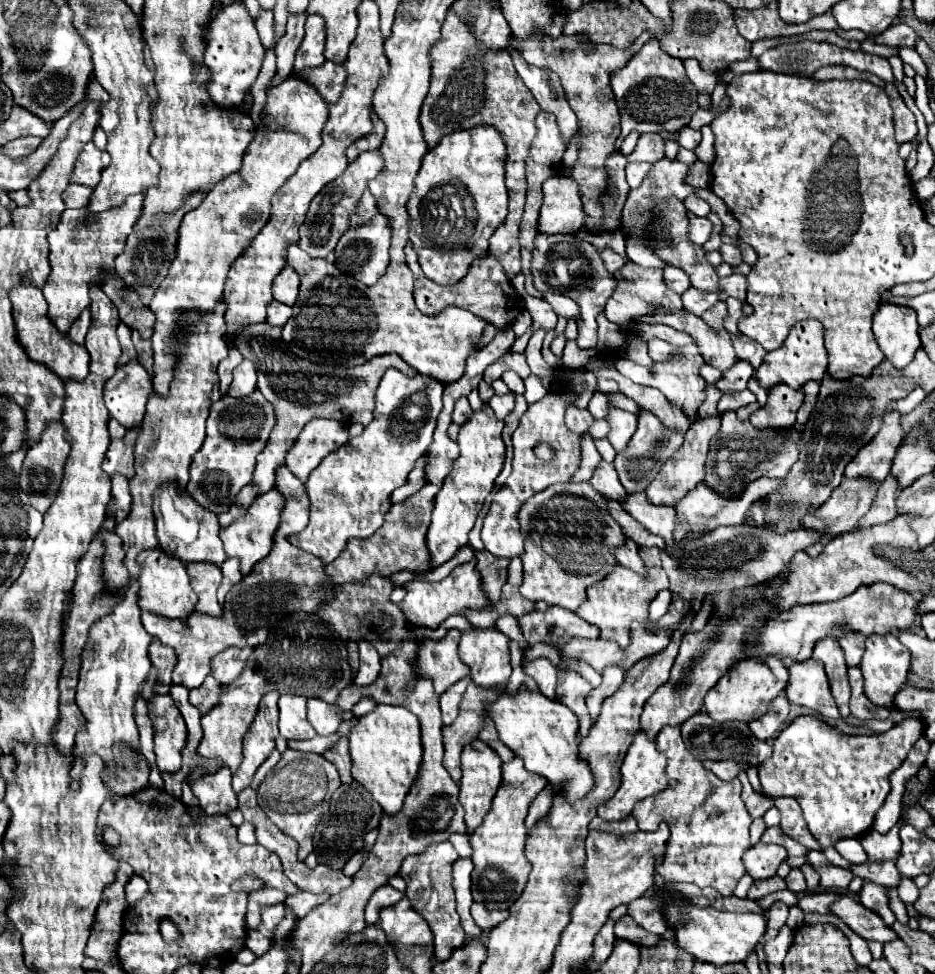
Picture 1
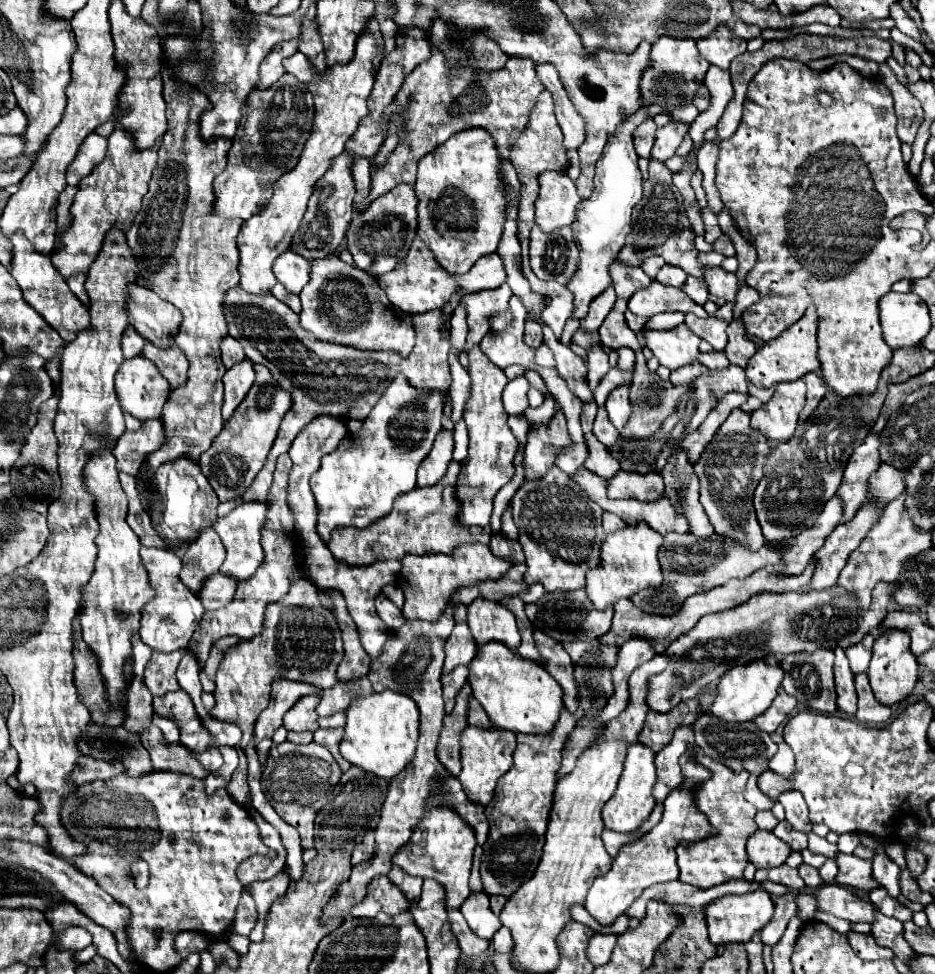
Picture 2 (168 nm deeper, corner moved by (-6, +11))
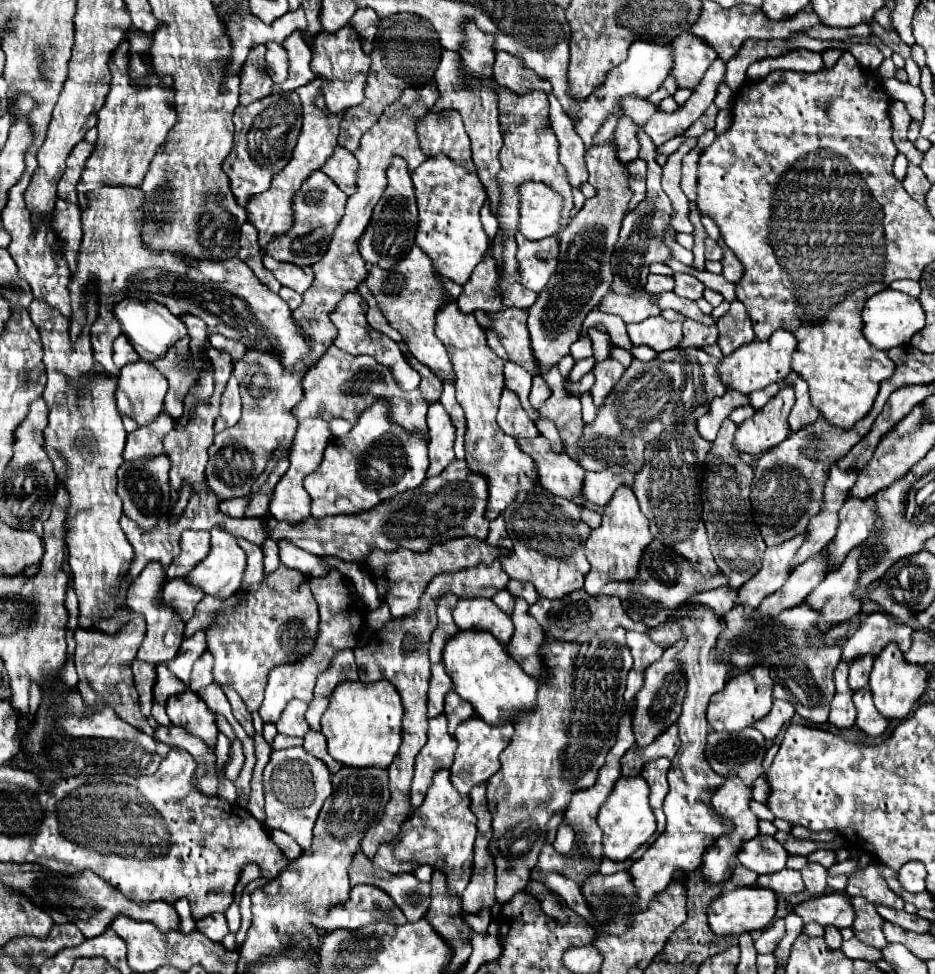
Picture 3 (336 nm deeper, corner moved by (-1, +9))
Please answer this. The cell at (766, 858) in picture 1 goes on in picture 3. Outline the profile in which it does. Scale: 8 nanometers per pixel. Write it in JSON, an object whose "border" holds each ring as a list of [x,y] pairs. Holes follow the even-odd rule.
{"border":[[[757,835],[741,847],[737,859],[743,867],[749,867],[759,875],[767,875],[767,873],[777,873],[779,869],[785,867],[787,853],[781,847],[781,843],[777,843],[773,837]]]}

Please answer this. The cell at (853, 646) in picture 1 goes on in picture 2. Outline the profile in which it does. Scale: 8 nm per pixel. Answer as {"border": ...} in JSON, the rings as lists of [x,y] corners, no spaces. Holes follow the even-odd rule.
{"border":[[[866,635],[860,643],[846,649],[846,657],[850,661],[850,669],[854,675],[868,671],[868,663],[872,657],[872,645],[874,645],[874,637]]]}

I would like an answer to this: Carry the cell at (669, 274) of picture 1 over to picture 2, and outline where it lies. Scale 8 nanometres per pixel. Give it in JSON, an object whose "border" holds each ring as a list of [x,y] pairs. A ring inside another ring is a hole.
{"border":[[[664,265],[660,271],[658,271],[658,275],[656,275],[656,281],[660,281],[660,283],[666,283],[666,285],[674,285],[674,287],[682,287],[682,283],[686,281],[686,273],[678,267],[674,267],[674,265]]]}

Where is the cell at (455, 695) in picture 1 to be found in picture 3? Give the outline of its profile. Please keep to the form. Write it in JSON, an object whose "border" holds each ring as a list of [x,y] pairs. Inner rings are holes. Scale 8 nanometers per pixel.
{"border":[[[431,665],[431,685],[429,685],[429,717],[437,717],[439,713],[443,713],[443,705],[445,705],[445,695],[453,689],[453,681],[449,679],[445,667],[439,665]]]}

